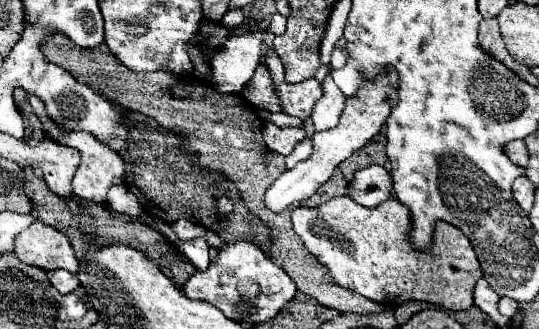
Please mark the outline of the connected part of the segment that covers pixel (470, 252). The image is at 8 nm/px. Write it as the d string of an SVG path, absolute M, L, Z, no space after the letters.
M348 196L334 198L318 208L298 206L292 210L292 224L296 234L302 238L304 246L310 250L310 254L318 258L318 262L322 262L330 270L338 286L348 288L374 302L382 302L382 306L386 308L396 308L408 300L430 302L446 310L466 310L474 304L472 294L474 294L476 282L482 278L482 270L470 240L452 224L438 222L436 234L434 234L434 246L426 252L414 250L406 238L406 232L410 228L408 208L400 204L396 198L390 198L374 208L360 206L352 202Z

